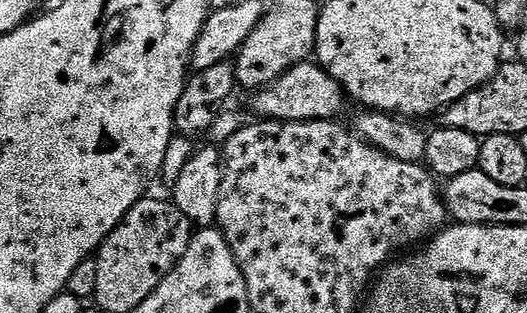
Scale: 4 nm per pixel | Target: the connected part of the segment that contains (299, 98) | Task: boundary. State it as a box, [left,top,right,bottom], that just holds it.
[252,62,346,120]

